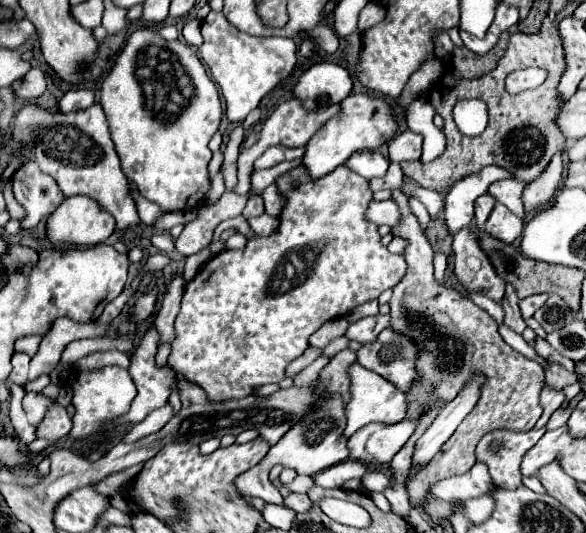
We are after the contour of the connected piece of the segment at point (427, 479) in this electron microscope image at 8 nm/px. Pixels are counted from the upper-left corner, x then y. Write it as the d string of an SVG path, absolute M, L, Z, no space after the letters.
M392 190L391 193L391 199L396 201L402 211L402 221L394 229L394 235L408 239L410 245L406 249L408 271L402 277L402 281L394 287L394 295L390 299L390 327L394 331L402 331L420 345L420 359L416 367L422 379L420 383L416 383L416 391L424 387L424 391L428 391L432 399L450 401L458 395L468 377L476 373L476 369L480 369L480 373L486 375L486 385L480 403L474 407L472 415L464 419L464 423L456 429L452 439L444 443L436 457L410 479L410 501L414 505L420 505L434 483L452 475L462 475L476 463L474 451L478 441L486 433L494 429L508 429L518 433L534 429L536 421L542 417L542 407L538 399L544 387L544 371L538 361L526 359L524 355L516 353L500 337L496 321L484 309L476 307L472 301L458 301L460 295L454 289L436 285L434 251L426 235L422 233L418 219L410 211L408 197L401 191Z

